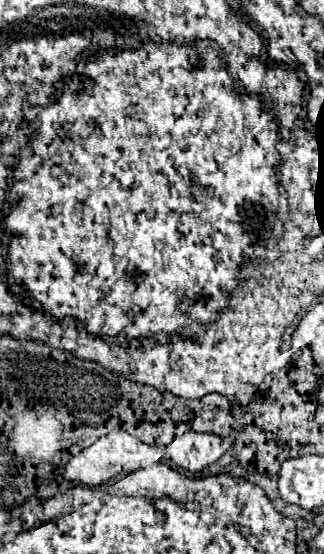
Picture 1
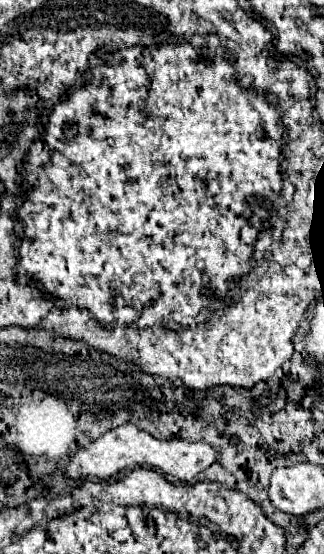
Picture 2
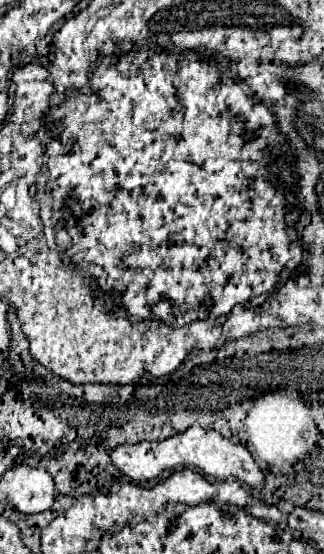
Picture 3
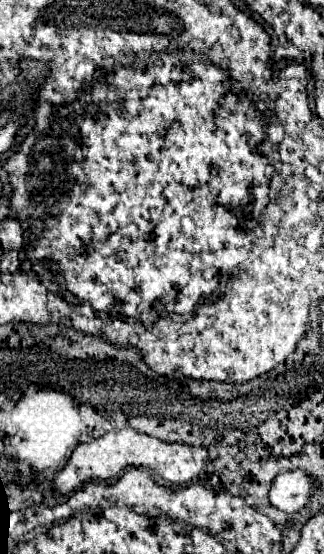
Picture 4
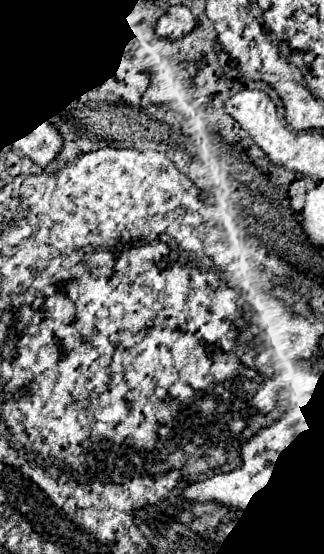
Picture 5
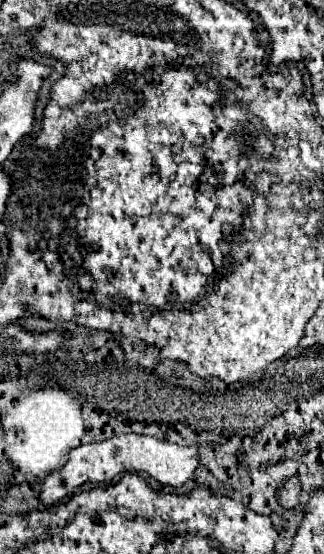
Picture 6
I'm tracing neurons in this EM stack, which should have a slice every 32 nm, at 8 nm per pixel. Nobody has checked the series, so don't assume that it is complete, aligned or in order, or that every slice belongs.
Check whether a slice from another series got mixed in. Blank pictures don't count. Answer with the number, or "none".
none

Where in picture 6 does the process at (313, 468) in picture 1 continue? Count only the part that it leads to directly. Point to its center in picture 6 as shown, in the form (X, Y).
(289, 497)

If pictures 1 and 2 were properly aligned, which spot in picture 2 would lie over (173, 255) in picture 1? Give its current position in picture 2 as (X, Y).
(182, 248)

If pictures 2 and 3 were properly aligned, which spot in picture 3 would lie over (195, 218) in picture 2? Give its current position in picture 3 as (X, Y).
(128, 218)

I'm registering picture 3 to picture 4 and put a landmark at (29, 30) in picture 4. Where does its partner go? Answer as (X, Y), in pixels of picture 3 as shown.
(294, 30)

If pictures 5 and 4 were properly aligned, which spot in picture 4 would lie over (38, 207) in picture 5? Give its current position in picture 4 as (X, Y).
(309, 269)

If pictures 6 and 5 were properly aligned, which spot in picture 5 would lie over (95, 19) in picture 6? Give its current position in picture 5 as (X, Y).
(75, 534)

